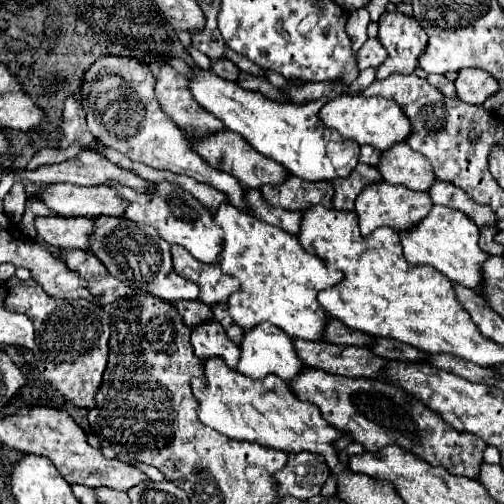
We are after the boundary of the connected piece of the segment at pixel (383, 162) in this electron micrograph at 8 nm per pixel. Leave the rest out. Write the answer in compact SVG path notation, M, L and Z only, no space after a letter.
M395 143L391 151L383 151L383 159L379 159L377 169L387 183L405 185L415 191L427 191L435 179L427 159L407 143Z

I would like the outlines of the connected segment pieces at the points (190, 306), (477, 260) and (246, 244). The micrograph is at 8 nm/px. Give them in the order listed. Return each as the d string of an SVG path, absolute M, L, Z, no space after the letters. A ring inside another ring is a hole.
M179 301L179 303L173 303L173 307L179 311L179 315L183 315L183 321L189 327L193 327L205 319L213 319L211 309L201 301Z
M433 205L427 219L423 223L417 223L411 227L411 231L399 233L405 259L413 265L421 265L423 259L427 265L433 265L437 271L441 271L451 281L457 281L475 293L479 293L481 283L481 263L487 259L487 253L483 253L477 245L479 241L479 227L463 215L463 211L451 211L451 207ZM425 253L425 257L423 257Z
M221 203L211 211L215 227L223 233L223 249L219 253L219 267L223 273L239 279L239 291L227 301L229 313L237 325L245 331L261 321L269 321L283 329L291 337L321 339L325 327L325 311L317 303L317 293L337 285L343 275L341 271L331 271L321 263L319 257L307 253L295 235L283 231L281 227L263 223L261 219L231 207L231 203Z

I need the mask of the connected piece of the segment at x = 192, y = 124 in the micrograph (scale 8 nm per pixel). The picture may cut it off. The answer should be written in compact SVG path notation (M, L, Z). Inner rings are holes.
M161 65L155 83L155 97L163 111L189 135L205 135L225 129L217 117L207 113L187 91L187 79L171 65Z

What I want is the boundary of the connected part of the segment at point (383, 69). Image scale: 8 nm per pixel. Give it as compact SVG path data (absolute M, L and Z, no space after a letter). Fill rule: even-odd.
M385 11L379 19L379 41L389 53L377 69L377 79L385 79L391 73L413 73L417 57L425 51L427 33L415 17Z

